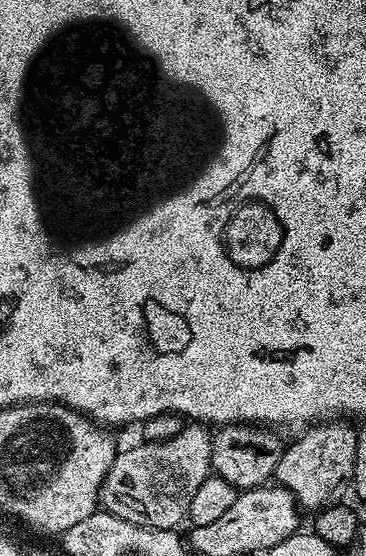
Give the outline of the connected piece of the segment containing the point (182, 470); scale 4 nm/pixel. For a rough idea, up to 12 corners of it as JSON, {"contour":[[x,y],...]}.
{"contour":[[190,422],[117,453],[100,504],[142,528],[179,527],[212,474]]}

